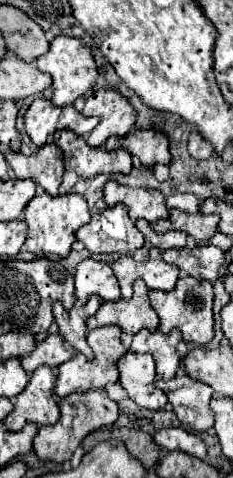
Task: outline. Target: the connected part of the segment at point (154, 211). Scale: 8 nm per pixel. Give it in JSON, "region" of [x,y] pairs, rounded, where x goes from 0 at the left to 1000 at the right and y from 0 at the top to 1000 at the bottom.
{"region":[[[502,379],[451,383],[451,425],[485,433],[494,425],[528,425],[554,437],[562,458],[631,458],[639,467],[665,467],[682,458],[725,454],[725,437],[708,429],[708,416],[691,400],[639,400],[639,395],[571,395],[511,387]]]}

